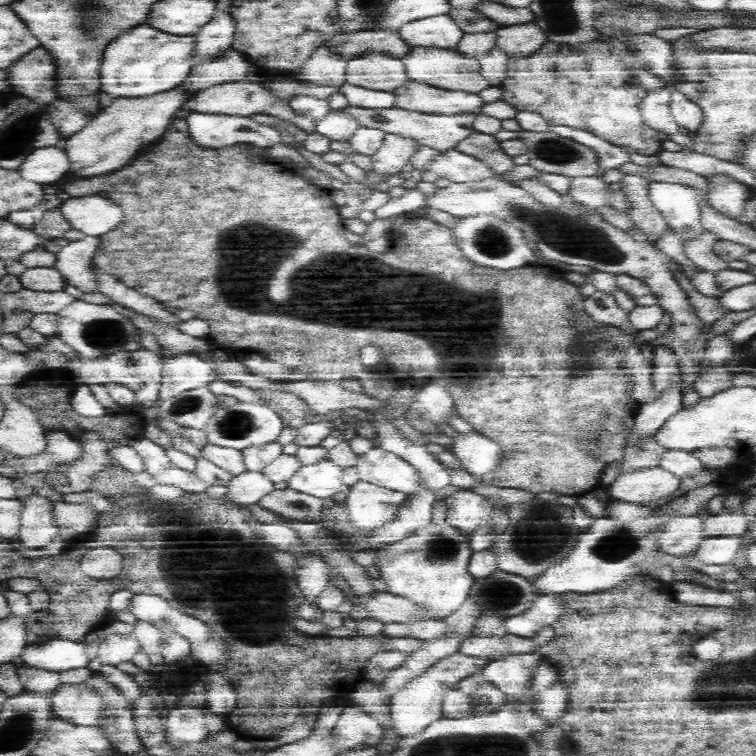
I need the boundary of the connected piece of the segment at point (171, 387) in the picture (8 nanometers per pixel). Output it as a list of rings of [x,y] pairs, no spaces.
[[[180,354],[176,358],[166,358],[164,360],[164,378],[162,378],[162,388],[160,388],[160,402],[170,400],[174,396],[184,394],[188,390],[198,390],[208,386],[208,382],[214,380],[214,370],[210,362],[192,356],[192,354]]]

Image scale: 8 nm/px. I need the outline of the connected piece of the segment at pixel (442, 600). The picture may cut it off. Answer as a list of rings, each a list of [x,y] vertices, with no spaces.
[[[446,520],[436,524],[432,522],[416,530],[414,536],[378,548],[376,552],[376,566],[380,568],[380,578],[386,582],[388,592],[396,596],[406,596],[412,602],[424,606],[436,616],[436,620],[448,618],[470,598],[470,590],[474,584],[474,578],[470,576],[470,560],[474,556],[470,534],[456,530]]]

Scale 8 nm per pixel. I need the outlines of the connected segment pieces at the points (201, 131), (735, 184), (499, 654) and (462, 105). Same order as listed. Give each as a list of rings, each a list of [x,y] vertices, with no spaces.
[[[190,114],[186,118],[188,132],[198,146],[208,146],[220,150],[220,146],[248,144],[256,148],[268,148],[282,142],[282,132],[254,122],[244,116],[226,116],[226,114]]]
[[[712,174],[712,176],[706,176],[706,180],[712,186],[708,204],[720,214],[724,214],[726,218],[736,220],[746,208],[746,202],[754,198],[752,186],[746,186],[744,182],[728,174]]]
[[[506,634],[506,636],[466,638],[460,652],[466,656],[478,656],[478,658],[486,658],[486,660],[496,662],[496,660],[502,660],[510,654],[530,654],[530,648],[528,648],[524,636]]]
[[[406,82],[406,90],[414,90],[414,110],[412,112],[426,112],[426,114],[458,114],[458,112],[476,112],[486,104],[478,94],[454,92],[454,90],[438,90],[428,84]]]

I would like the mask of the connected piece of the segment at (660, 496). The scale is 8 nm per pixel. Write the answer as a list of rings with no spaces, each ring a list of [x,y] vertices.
[[[658,466],[648,470],[626,472],[612,486],[604,490],[610,496],[610,500],[622,500],[646,506],[672,498],[676,490],[682,486],[682,482],[684,482],[682,478]]]

